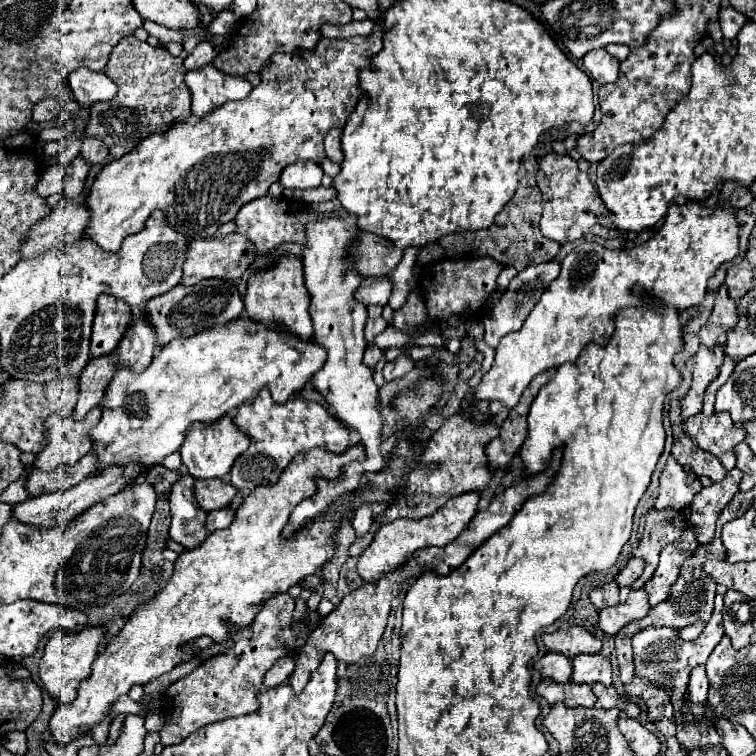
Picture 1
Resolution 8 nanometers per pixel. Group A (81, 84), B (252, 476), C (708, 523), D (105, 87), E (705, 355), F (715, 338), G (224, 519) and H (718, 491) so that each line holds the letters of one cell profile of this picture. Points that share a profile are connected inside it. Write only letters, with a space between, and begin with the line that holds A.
A D
B
C H
E
F
G

